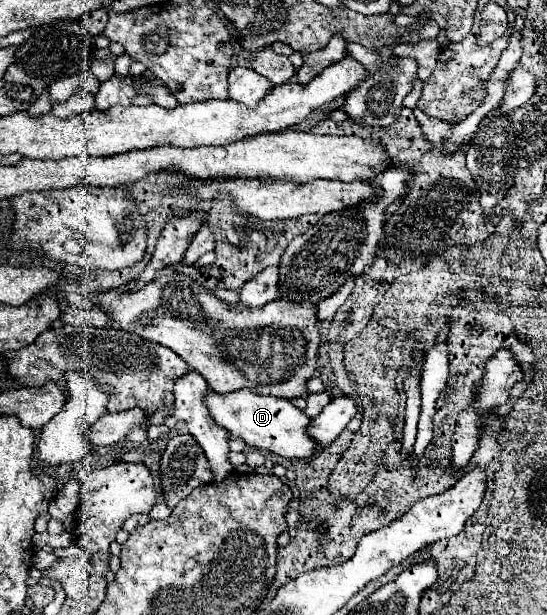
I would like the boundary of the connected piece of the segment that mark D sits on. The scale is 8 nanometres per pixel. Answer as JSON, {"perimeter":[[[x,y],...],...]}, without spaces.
{"perimeter":[[[239,389],[225,395],[209,391],[205,395],[205,405],[217,425],[225,427],[231,435],[241,437],[247,445],[255,449],[271,451],[289,459],[293,457],[303,459],[313,455],[313,441],[309,439],[309,435],[305,435],[309,417],[301,409],[297,409],[291,401],[277,397],[259,397],[253,395],[253,391],[249,389]]]}

